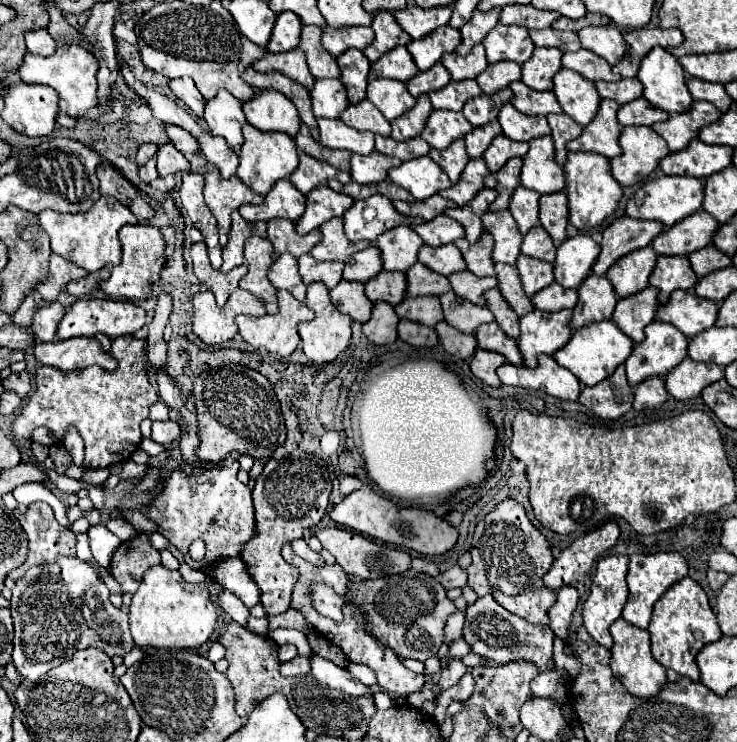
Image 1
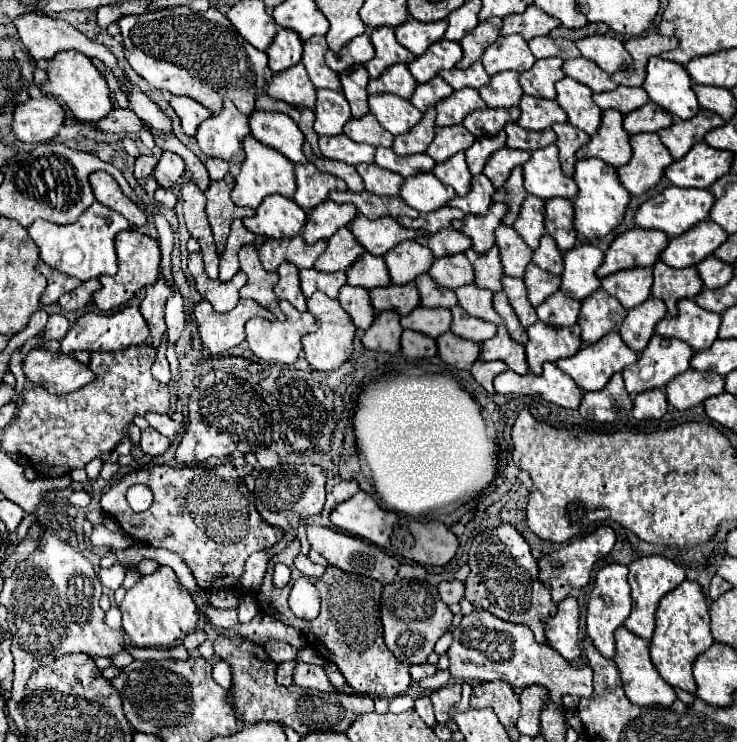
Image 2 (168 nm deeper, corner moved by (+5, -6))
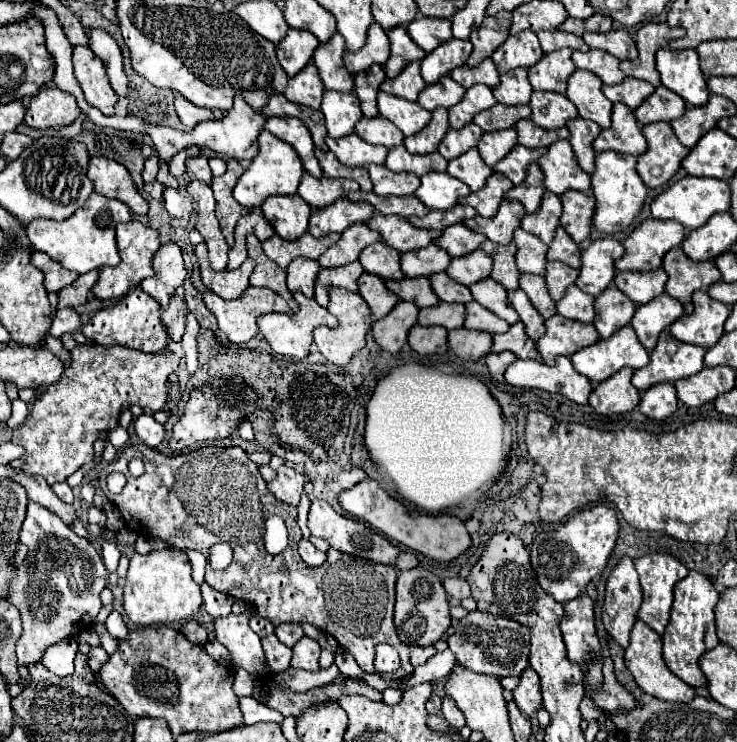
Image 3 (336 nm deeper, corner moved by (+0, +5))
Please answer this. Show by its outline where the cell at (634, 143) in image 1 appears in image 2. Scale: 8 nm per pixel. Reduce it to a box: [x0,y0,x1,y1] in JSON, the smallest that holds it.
[618,133,674,195]

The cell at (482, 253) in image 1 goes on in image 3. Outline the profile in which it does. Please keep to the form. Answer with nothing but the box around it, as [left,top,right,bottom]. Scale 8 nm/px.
[481,240,521,290]

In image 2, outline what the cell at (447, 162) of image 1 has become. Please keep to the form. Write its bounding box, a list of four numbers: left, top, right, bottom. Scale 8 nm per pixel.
[432,153,472,195]

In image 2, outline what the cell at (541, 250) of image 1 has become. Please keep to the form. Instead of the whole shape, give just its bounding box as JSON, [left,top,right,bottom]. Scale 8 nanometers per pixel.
[532,233,564,275]

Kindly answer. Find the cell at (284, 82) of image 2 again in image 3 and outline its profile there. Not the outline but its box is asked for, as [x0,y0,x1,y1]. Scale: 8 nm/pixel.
[285,62,323,110]

